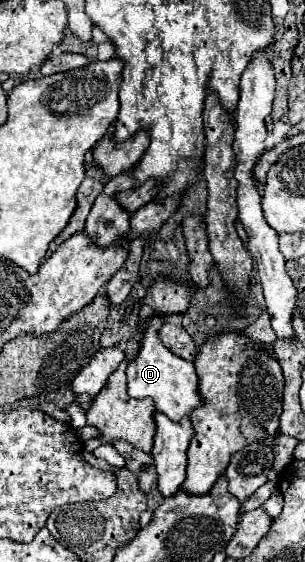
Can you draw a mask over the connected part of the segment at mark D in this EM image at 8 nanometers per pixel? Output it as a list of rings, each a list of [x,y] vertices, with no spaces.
[[[148,328],[144,332],[144,340],[140,344],[138,356],[128,364],[128,394],[132,398],[146,398],[150,396],[156,404],[156,410],[166,414],[170,420],[182,420],[192,410],[198,408],[204,400],[200,398],[198,390],[198,374],[194,370],[194,364],[188,360],[180,360],[176,354],[172,354],[166,346],[162,346],[158,332],[154,328]]]

